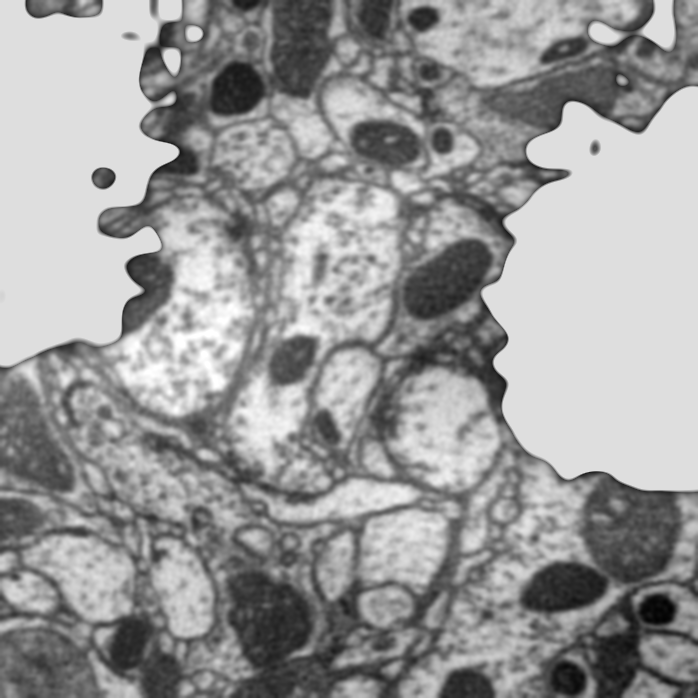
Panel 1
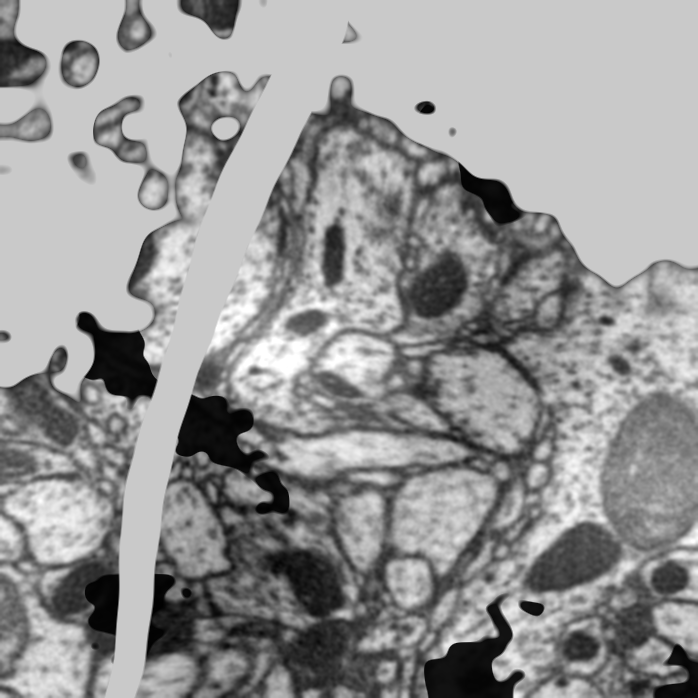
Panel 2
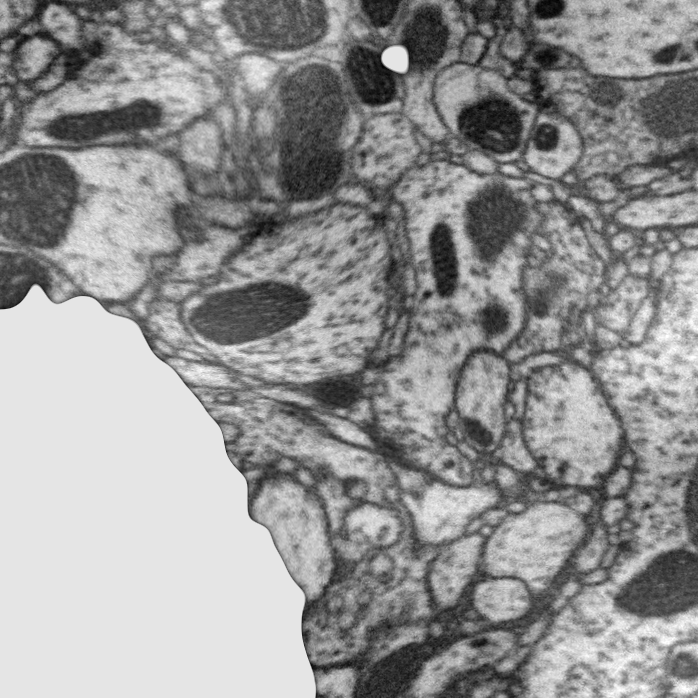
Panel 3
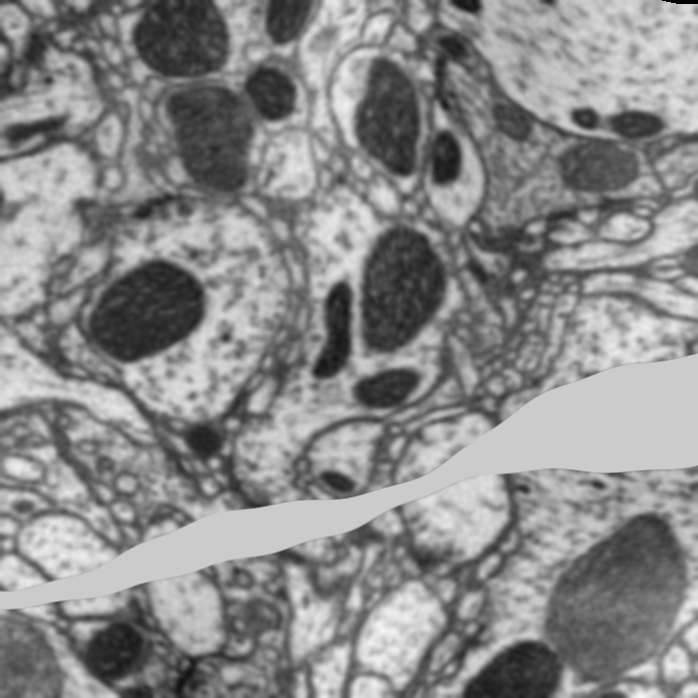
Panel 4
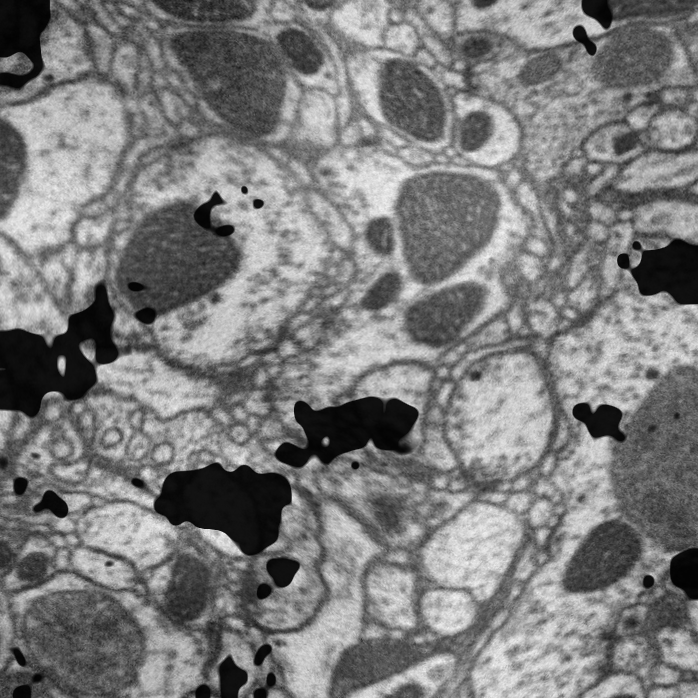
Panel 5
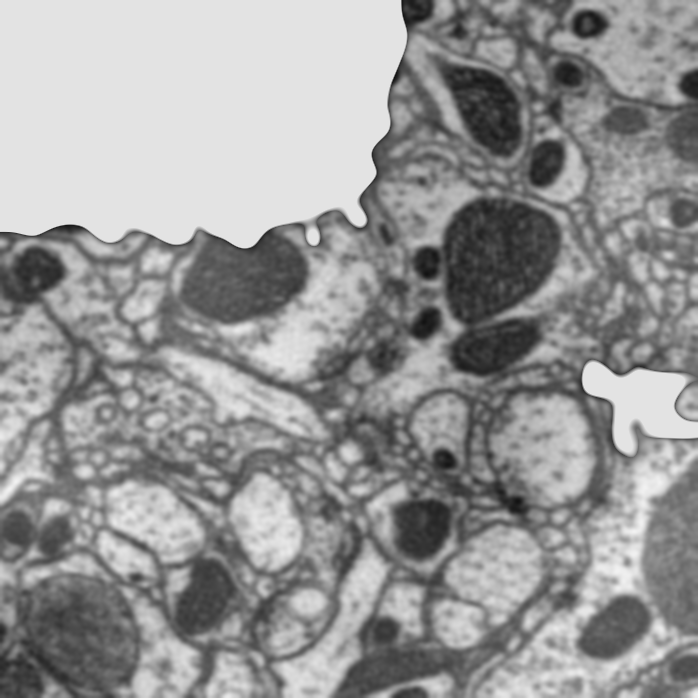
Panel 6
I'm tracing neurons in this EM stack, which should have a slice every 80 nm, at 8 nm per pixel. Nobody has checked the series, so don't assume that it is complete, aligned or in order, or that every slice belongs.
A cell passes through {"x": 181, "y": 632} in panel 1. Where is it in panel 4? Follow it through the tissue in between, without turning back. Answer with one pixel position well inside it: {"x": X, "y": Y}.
{"x": 187, "y": 605}

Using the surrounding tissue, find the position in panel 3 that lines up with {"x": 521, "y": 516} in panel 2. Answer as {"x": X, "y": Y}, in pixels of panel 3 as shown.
{"x": 611, "y": 545}

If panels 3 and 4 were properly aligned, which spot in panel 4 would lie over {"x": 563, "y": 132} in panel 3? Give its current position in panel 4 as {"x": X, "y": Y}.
{"x": 470, "y": 158}

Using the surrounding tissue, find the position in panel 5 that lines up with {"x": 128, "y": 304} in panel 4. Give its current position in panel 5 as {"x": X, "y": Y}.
{"x": 160, "y": 253}

